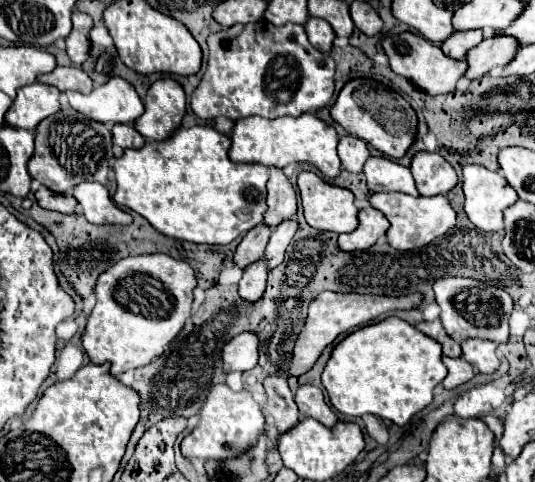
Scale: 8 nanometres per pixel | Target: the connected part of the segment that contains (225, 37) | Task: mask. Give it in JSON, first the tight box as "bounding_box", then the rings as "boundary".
{"bounding_box":[190,21,336,121],"boundary":[[[258,21],[258,23],[248,23],[246,27],[244,25],[232,25],[228,29],[222,29],[218,33],[212,33],[208,37],[208,67],[206,67],[206,73],[200,81],[200,85],[196,87],[196,91],[192,93],[190,97],[190,107],[192,111],[200,117],[200,119],[214,119],[218,115],[224,115],[232,121],[238,121],[238,119],[244,119],[244,117],[252,117],[252,115],[260,115],[260,117],[266,117],[266,119],[278,119],[278,117],[286,117],[286,115],[292,115],[292,117],[298,117],[302,113],[316,113],[318,109],[326,107],[334,95],[334,71],[336,71],[336,63],[334,59],[328,55],[328,53],[322,53],[322,51],[316,51],[310,43],[308,43],[308,37],[304,35],[304,27],[302,25],[296,25],[296,23],[286,23],[282,27],[274,27],[272,23],[268,21]]]}

